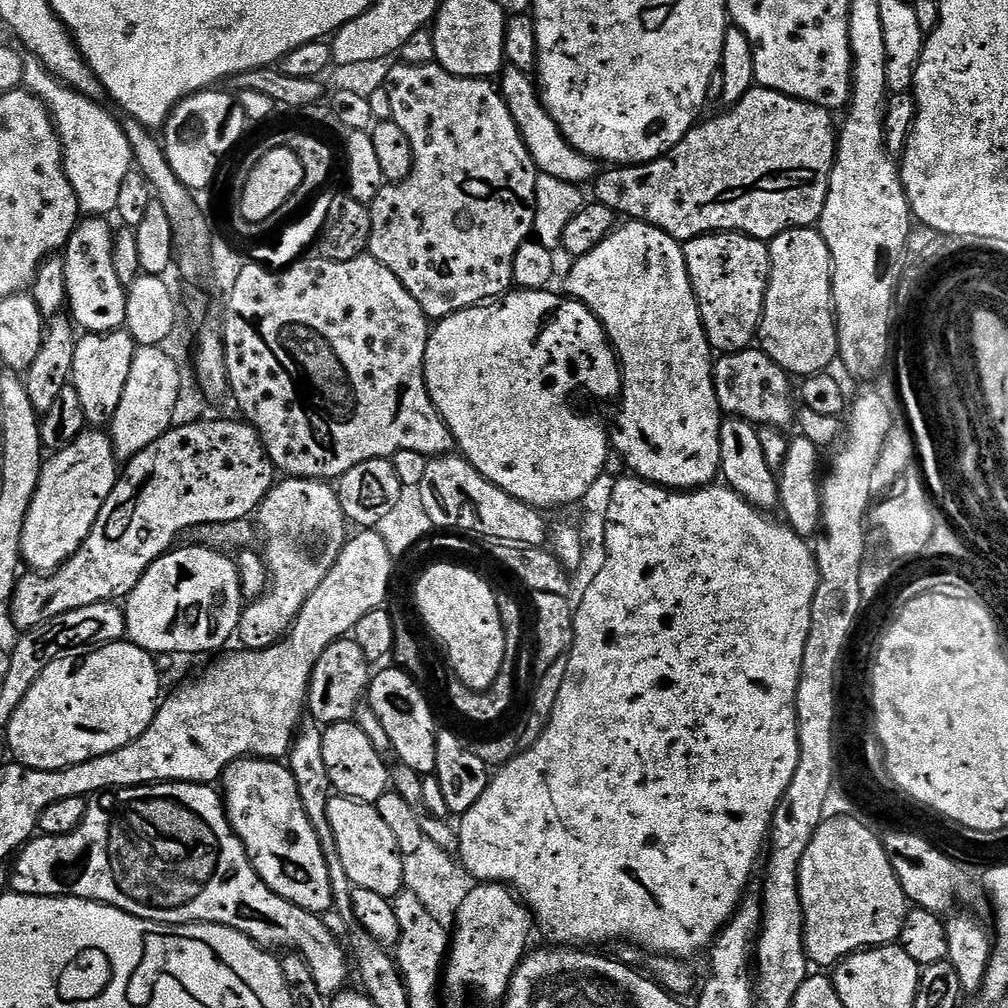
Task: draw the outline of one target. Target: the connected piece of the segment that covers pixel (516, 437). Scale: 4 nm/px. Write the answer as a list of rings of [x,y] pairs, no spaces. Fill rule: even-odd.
[[[512,290],[503,298],[497,298],[491,302],[476,304],[473,308],[467,308],[461,312],[450,314],[446,319],[439,321],[429,331],[428,345],[424,355],[424,381],[428,387],[428,393],[432,399],[432,405],[436,407],[436,413],[444,419],[455,447],[462,453],[464,459],[469,460],[494,486],[506,490],[514,498],[518,498],[523,504],[531,504],[534,508],[549,510],[548,508],[560,508],[563,504],[572,504],[583,501],[585,494],[594,485],[594,480],[604,474],[607,454],[610,451],[610,432],[604,429],[596,420],[588,416],[579,416],[568,405],[568,395],[579,388],[585,388],[592,396],[600,400],[608,400],[619,397],[622,392],[622,369],[616,352],[612,349],[612,343],[608,341],[608,335],[600,320],[589,310],[581,300],[573,300],[559,291],[545,290],[542,292],[525,292]]]

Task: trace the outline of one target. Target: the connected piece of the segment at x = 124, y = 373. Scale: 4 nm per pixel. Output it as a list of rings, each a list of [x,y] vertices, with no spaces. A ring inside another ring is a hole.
[[[126,330],[94,332],[77,339],[70,384],[78,390],[78,402],[82,402],[84,418],[89,425],[111,425],[118,402],[122,402],[122,390],[126,390],[126,381],[130,379],[130,366],[137,347],[135,338]]]

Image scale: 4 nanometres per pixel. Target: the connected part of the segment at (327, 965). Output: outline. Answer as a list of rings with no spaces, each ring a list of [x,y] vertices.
[[[161,782],[159,784],[141,784],[139,788],[113,788],[106,792],[95,793],[95,795],[93,795],[91,799],[88,800],[86,818],[82,818],[82,822],[78,826],[78,830],[74,830],[73,832],[66,834],[65,836],[45,836],[43,834],[37,835],[35,838],[29,840],[23,848],[19,849],[19,851],[15,853],[14,859],[10,864],[10,888],[11,891],[17,896],[73,896],[74,898],[82,898],[83,900],[93,900],[94,902],[98,902],[99,904],[109,904],[111,908],[117,908],[118,910],[122,910],[126,914],[134,914],[138,918],[142,918],[143,920],[153,920],[154,922],[158,922],[159,924],[221,924],[222,926],[233,928],[234,930],[238,930],[242,934],[246,934],[248,937],[250,937],[250,939],[253,940],[255,944],[261,945],[265,949],[277,950],[276,948],[282,948],[281,950],[291,950],[293,953],[299,953],[300,956],[304,958],[305,962],[308,964],[310,974],[313,975],[314,983],[316,986],[318,986],[318,990],[320,990],[322,995],[327,998],[335,996],[338,992],[345,991],[347,985],[344,983],[346,983],[348,980],[348,966],[350,970],[350,960],[348,956],[347,958],[344,957],[344,952],[346,953],[345,945],[343,943],[342,945],[340,945],[339,942],[336,941],[335,934],[332,933],[331,930],[328,929],[322,921],[320,921],[323,919],[321,919],[321,917],[317,915],[317,913],[308,912],[302,906],[294,906],[294,902],[290,902],[286,898],[282,898],[278,894],[274,894],[270,890],[270,886],[266,886],[266,882],[262,882],[262,878],[254,870],[252,859],[248,857],[248,851],[244,849],[244,844],[238,837],[236,837],[235,832],[232,831],[232,823],[228,821],[228,814],[224,810],[224,802],[221,793],[217,791],[215,787],[206,784],[181,784],[179,782]]]

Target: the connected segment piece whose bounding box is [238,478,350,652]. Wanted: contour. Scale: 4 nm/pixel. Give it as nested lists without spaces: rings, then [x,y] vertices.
[[[284,478],[269,492],[268,497],[260,503],[254,516],[258,525],[259,535],[264,540],[262,557],[268,568],[268,588],[260,597],[253,599],[240,613],[238,640],[245,649],[257,652],[268,648],[271,644],[278,644],[288,635],[296,615],[302,610],[306,598],[322,586],[322,578],[330,574],[330,570],[342,554],[344,545],[350,539],[350,521],[342,510],[339,491],[331,483],[323,480],[297,480]]]

